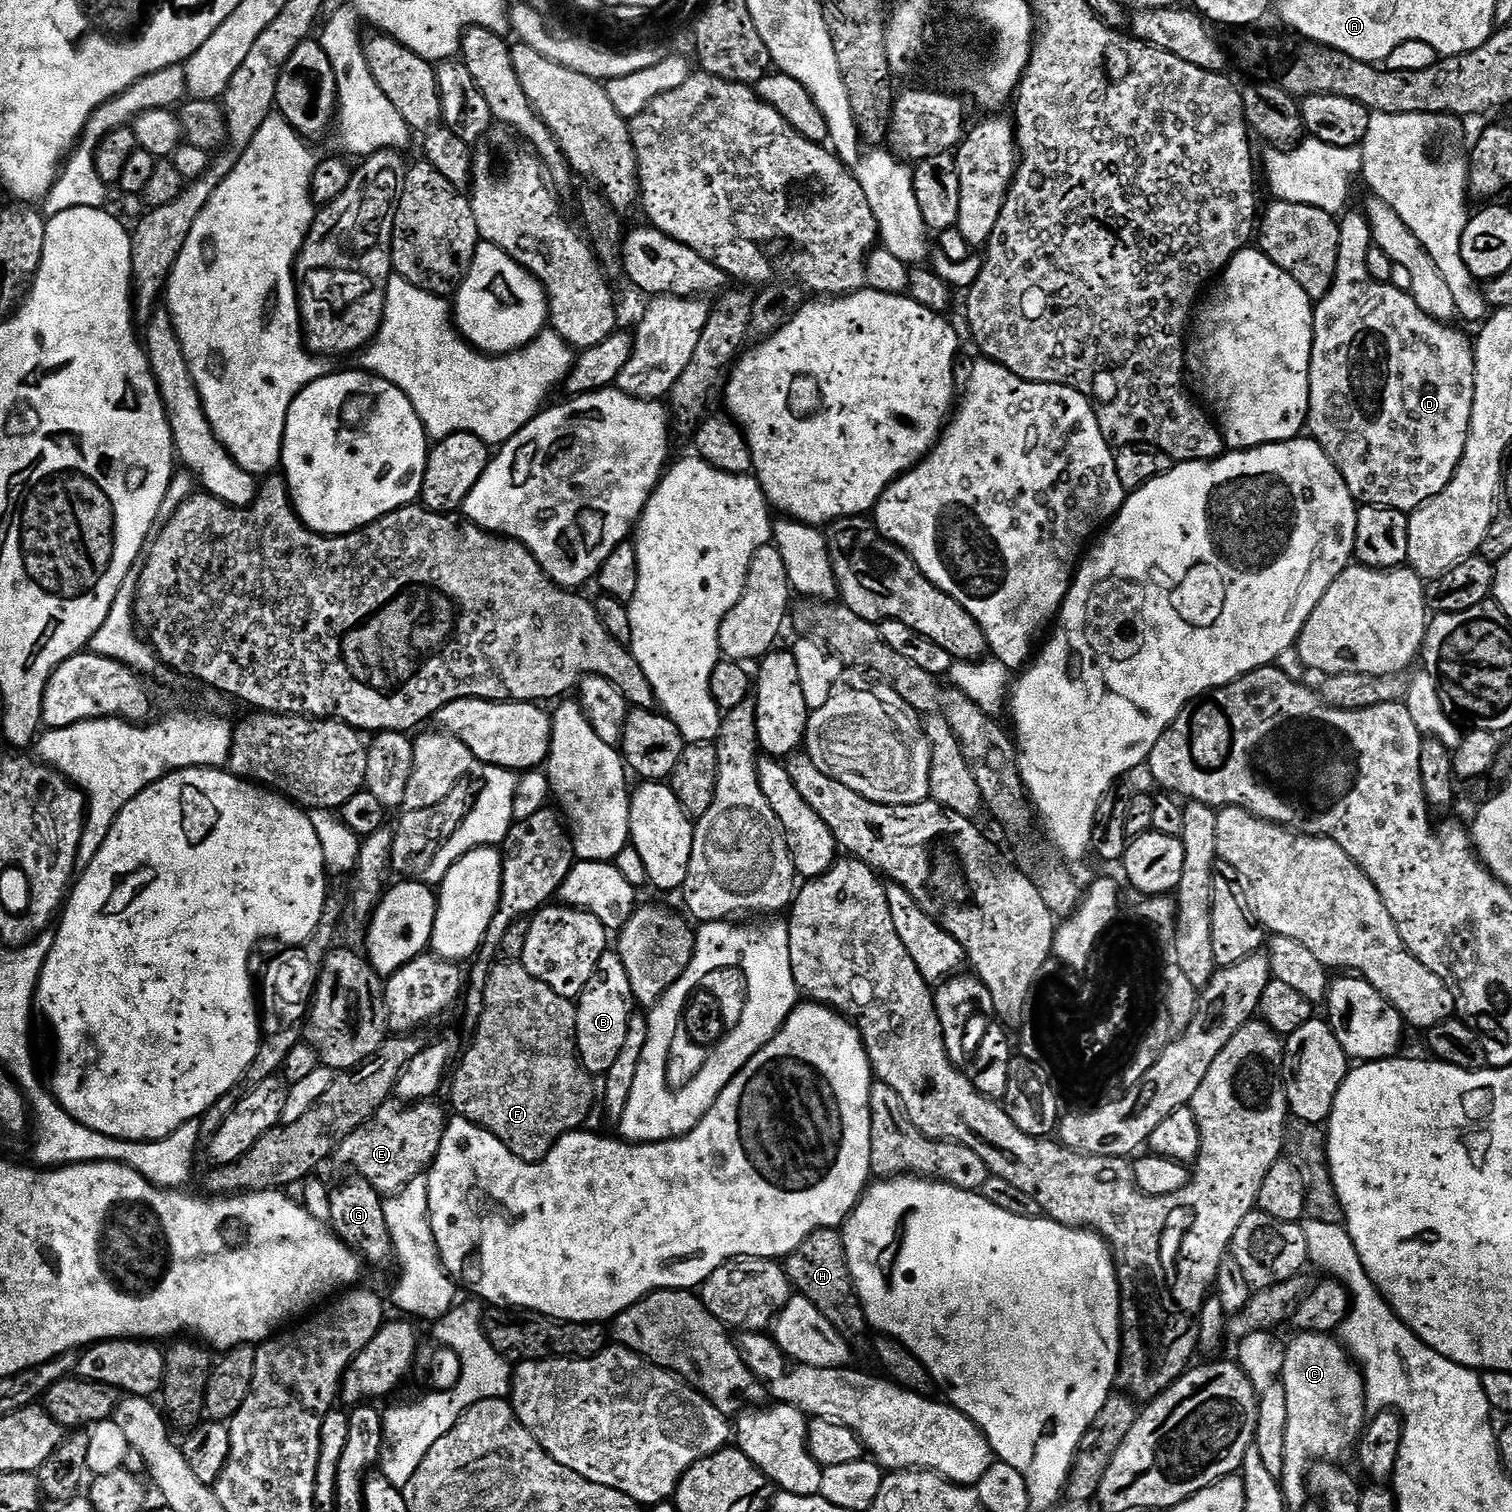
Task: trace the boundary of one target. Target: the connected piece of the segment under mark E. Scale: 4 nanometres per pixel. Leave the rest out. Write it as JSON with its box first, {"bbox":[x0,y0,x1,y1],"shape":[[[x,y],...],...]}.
{"bbox":[334,1098,446,1197],"shape":[[[393,1098],[380,1107],[370,1123],[350,1134],[336,1148],[334,1160],[353,1168],[357,1177],[370,1181],[385,1197],[400,1192],[414,1178],[425,1175],[442,1146],[446,1115],[431,1099],[401,1102]]]}

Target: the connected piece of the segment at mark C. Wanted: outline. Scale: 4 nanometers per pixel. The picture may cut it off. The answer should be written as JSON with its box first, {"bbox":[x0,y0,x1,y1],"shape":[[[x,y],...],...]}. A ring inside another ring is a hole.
{"bbox":[1279,1332,1369,1509],"shape":[[[1300,1332],[1291,1341],[1286,1344],[1286,1362],[1284,1369],[1280,1371],[1279,1383],[1283,1384],[1286,1390],[1286,1454],[1284,1455],[1284,1470],[1280,1479],[1280,1487],[1284,1489],[1284,1503],[1289,1509],[1303,1509],[1304,1503],[1308,1501],[1308,1473],[1311,1472],[1313,1464],[1321,1462],[1336,1462],[1344,1456],[1348,1451],[1353,1451],[1354,1445],[1359,1441],[1360,1433],[1366,1427],[1366,1415],[1364,1416],[1364,1408],[1369,1407],[1366,1395],[1366,1376],[1363,1371],[1354,1363],[1349,1351],[1344,1347],[1343,1343],[1335,1335],[1325,1334],[1323,1332]]]}

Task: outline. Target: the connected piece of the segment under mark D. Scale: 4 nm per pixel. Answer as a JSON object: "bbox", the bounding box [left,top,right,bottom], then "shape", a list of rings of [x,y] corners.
{"bbox":[1307,210,1476,514],"shape":[[[1348,210],[1339,217],[1340,237],[1338,238],[1338,270],[1332,283],[1332,289],[1315,305],[1312,313],[1312,365],[1310,374],[1313,385],[1323,382],[1328,388],[1340,388],[1340,392],[1320,392],[1313,390],[1308,403],[1307,431],[1311,439],[1320,445],[1320,449],[1328,455],[1330,462],[1342,474],[1350,494],[1357,505],[1373,504],[1379,508],[1393,508],[1409,514],[1421,508],[1427,500],[1432,500],[1454,478],[1458,470],[1458,462],[1462,462],[1462,454],[1466,450],[1466,438],[1470,434],[1470,418],[1474,410],[1474,378],[1476,377],[1476,350],[1471,339],[1467,340],[1458,329],[1447,323],[1430,318],[1422,310],[1418,310],[1418,302],[1414,302],[1411,292],[1403,292],[1393,288],[1391,283],[1380,284],[1370,278],[1366,266],[1366,254],[1374,247],[1372,231],[1368,225],[1367,215],[1363,211]]]}

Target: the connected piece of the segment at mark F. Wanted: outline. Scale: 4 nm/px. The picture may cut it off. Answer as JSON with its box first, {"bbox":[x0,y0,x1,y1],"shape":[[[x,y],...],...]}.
{"bbox":[450,962,598,1164],"shape":[[[501,962],[493,963],[492,973],[488,976],[488,985],[486,986],[486,994],[484,995],[484,1009],[482,1010],[482,1018],[479,1024],[475,1025],[472,1036],[472,1045],[468,1049],[463,1049],[462,1055],[458,1060],[458,1067],[455,1069],[454,1075],[450,1080],[450,1088],[452,1084],[452,1108],[457,1117],[462,1120],[474,1122],[479,1128],[490,1130],[490,1134],[494,1134],[494,1138],[498,1138],[507,1146],[512,1153],[518,1158],[522,1158],[527,1164],[534,1164],[545,1160],[548,1151],[555,1146],[556,1141],[560,1137],[565,1136],[567,1132],[575,1132],[583,1129],[584,1124],[588,1120],[588,1115],[592,1112],[592,1107],[598,1104],[598,1084],[592,1073],[582,1066],[580,1057],[576,1054],[576,1005],[573,1001],[568,1000],[562,994],[554,994],[554,990],[550,990],[550,986],[546,986],[546,982],[538,982],[538,978],[534,978],[534,974],[530,974],[530,970],[526,970],[523,963],[520,962]]]}

